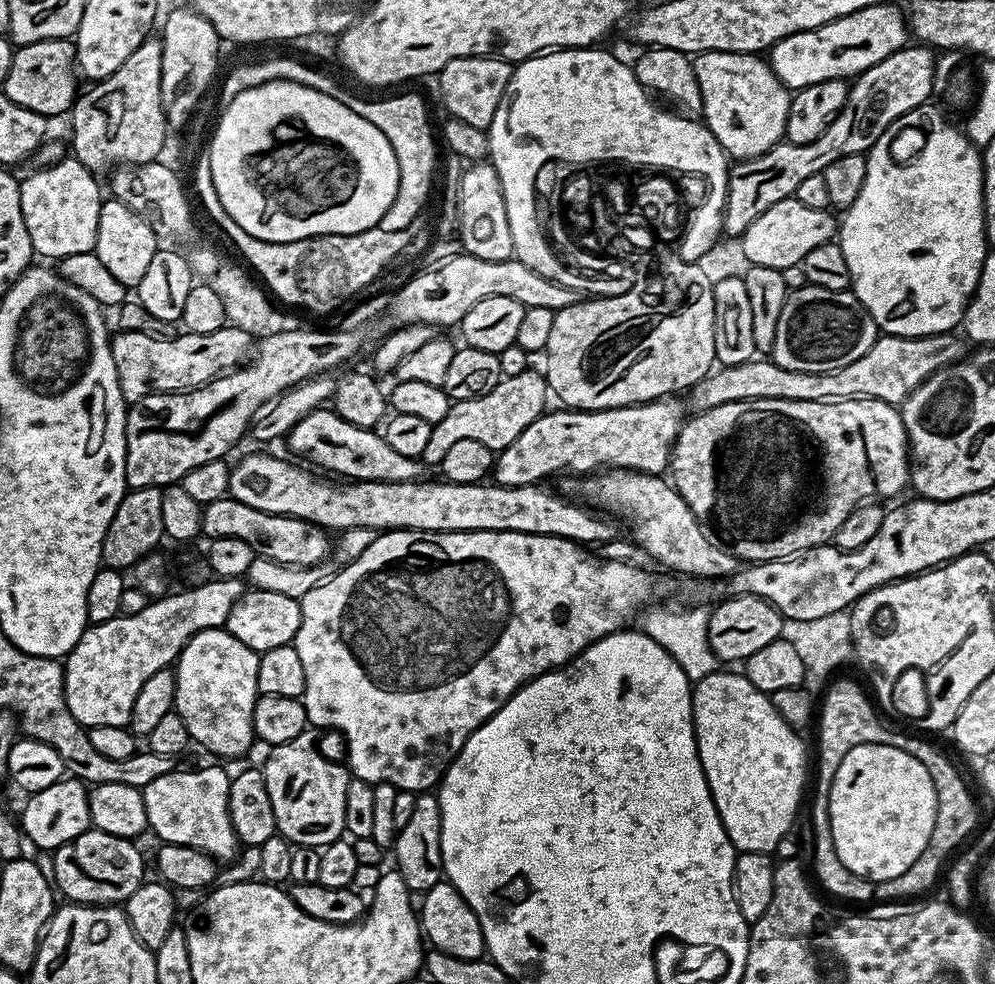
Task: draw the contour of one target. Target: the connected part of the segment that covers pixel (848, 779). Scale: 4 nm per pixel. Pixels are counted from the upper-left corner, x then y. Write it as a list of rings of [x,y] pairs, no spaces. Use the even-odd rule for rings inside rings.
[[[854,746],[854,750],[842,758],[842,766],[838,766],[832,779],[828,791],[828,813],[834,850],[838,858],[842,858],[842,866],[846,866],[846,870],[854,870],[854,874],[873,882],[898,878],[898,874],[906,874],[906,870],[918,862],[918,854],[926,850],[930,834],[934,831],[936,791],[930,770],[926,770],[914,754],[898,750],[898,746]]]

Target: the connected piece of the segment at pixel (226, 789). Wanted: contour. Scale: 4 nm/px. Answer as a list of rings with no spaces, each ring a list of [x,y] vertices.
[[[192,768],[189,772],[174,770],[170,774],[162,774],[162,778],[154,778],[144,787],[146,802],[146,818],[151,835],[157,836],[157,841],[178,846],[190,846],[194,850],[204,852],[217,862],[232,862],[241,851],[240,839],[230,818],[230,772],[224,768]]]

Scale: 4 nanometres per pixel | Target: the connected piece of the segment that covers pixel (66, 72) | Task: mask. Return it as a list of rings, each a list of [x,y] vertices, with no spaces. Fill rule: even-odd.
[[[71,39],[43,40],[33,44],[19,45],[14,51],[14,62],[10,62],[10,74],[2,90],[10,102],[26,106],[49,118],[60,116],[71,109],[78,95],[78,69],[76,67],[76,45]]]

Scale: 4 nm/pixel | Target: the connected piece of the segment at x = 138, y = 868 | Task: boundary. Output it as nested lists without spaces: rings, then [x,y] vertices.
[[[94,827],[89,828],[87,832],[78,834],[78,838],[66,842],[51,853],[52,872],[50,868],[50,876],[59,895],[61,892],[64,895],[63,899],[73,904],[87,904],[89,906],[123,905],[124,901],[130,898],[130,894],[134,894],[134,890],[138,890],[138,886],[145,883],[146,880],[144,856],[135,848],[136,846],[133,841],[118,838],[114,834],[106,834]]]

